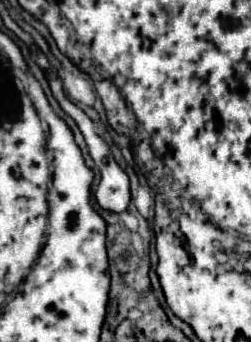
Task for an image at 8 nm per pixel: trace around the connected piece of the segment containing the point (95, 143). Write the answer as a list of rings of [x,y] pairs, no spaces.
[[[51,75],[49,85],[51,85],[53,97],[59,101],[61,109],[63,109],[67,115],[71,115],[71,117],[75,119],[77,127],[81,129],[81,133],[83,133],[83,137],[85,137],[85,143],[87,143],[87,147],[89,147],[89,153],[91,153],[93,161],[97,163],[97,167],[99,167],[99,171],[101,171],[101,183],[99,183],[99,187],[97,187],[97,191],[95,191],[95,199],[97,199],[97,203],[99,203],[103,209],[107,209],[107,211],[115,211],[115,213],[125,211],[127,205],[129,205],[129,199],[131,199],[131,193],[129,193],[129,177],[127,177],[127,173],[115,163],[115,159],[113,159],[113,155],[111,155],[111,151],[109,151],[109,145],[107,145],[107,143],[95,133],[95,129],[93,129],[93,121],[91,121],[91,119],[89,119],[89,117],[87,117],[87,115],[75,105],[75,103],[71,103],[71,101],[67,99],[67,95],[63,93],[61,81],[59,81],[55,75]]]

